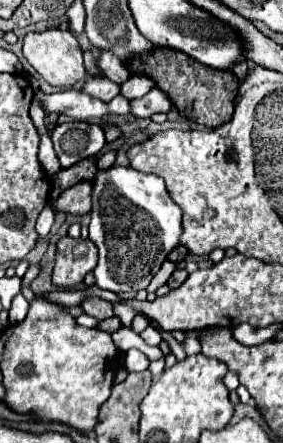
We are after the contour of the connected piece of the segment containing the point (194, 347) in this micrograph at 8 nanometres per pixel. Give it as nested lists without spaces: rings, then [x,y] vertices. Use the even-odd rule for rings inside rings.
[[[195,331],[195,337],[191,337],[191,335],[188,335],[182,345],[184,346],[184,350],[188,356],[200,354],[201,344],[199,341],[199,332]]]

